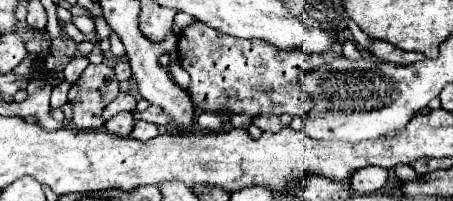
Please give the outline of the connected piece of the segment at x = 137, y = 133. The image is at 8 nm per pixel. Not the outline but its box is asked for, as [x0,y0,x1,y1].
[130,122,158,140]

